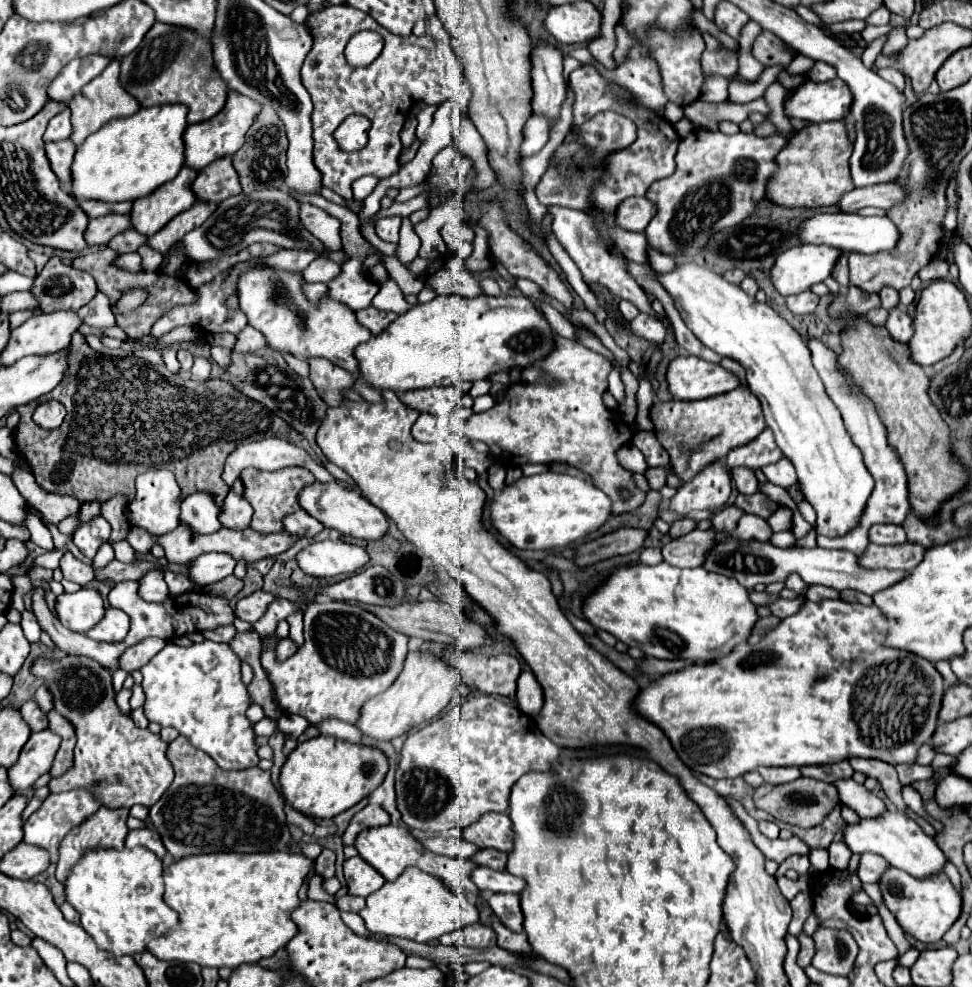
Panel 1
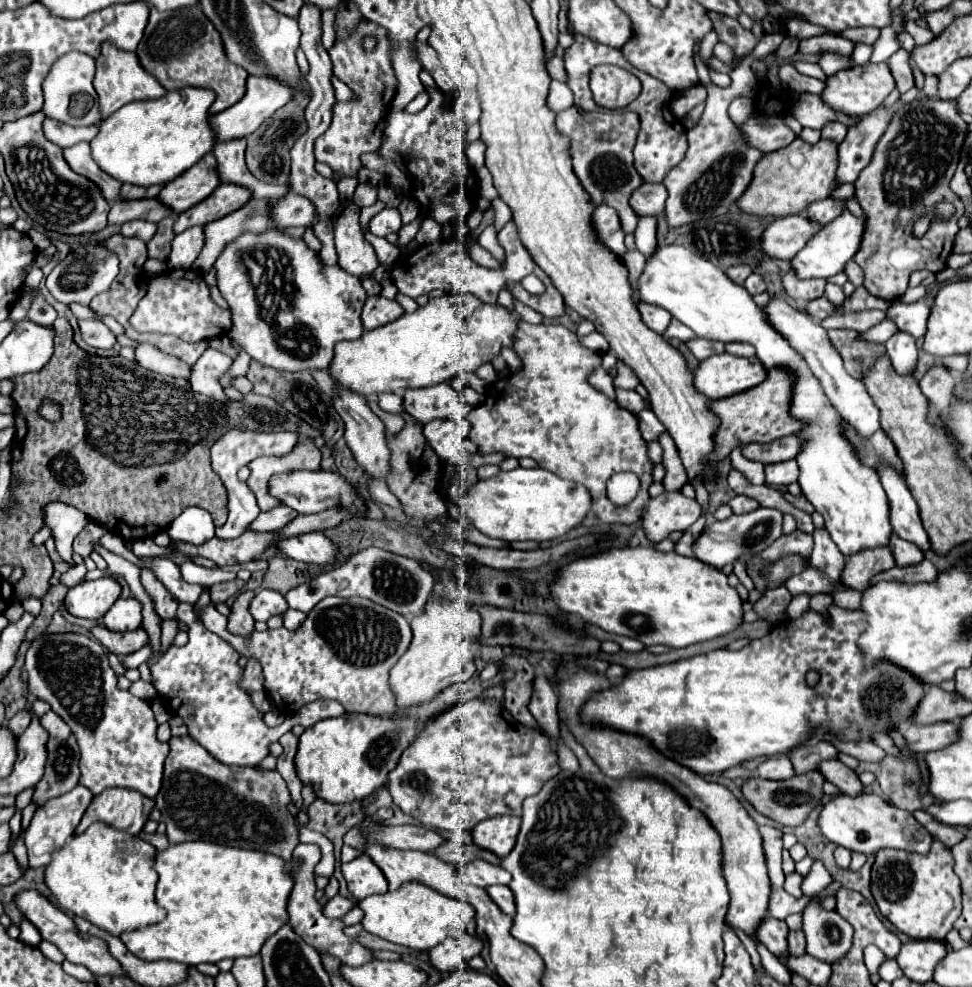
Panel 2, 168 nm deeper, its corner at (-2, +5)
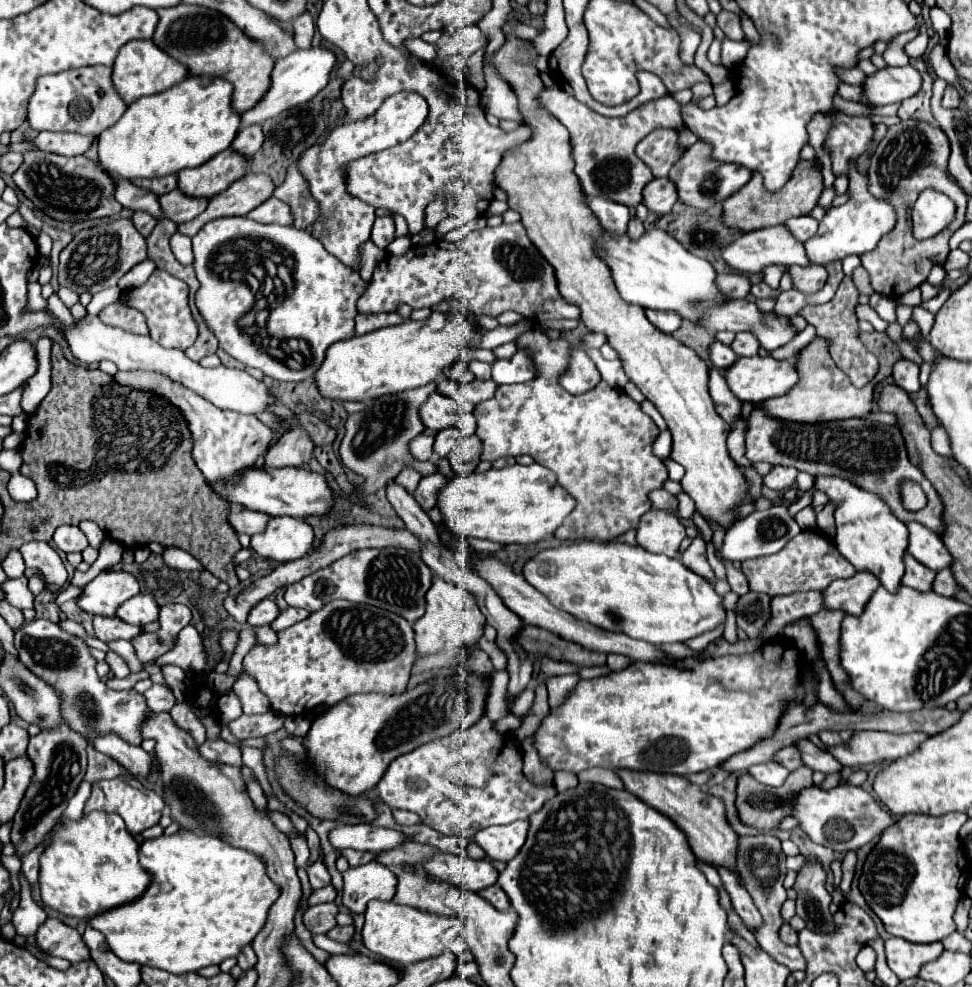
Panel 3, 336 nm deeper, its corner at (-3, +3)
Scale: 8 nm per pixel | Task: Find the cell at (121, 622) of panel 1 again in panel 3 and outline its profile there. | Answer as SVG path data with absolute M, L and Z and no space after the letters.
M139 593L117 609L117 617L131 625L147 625L159 619L159 603L153 593Z

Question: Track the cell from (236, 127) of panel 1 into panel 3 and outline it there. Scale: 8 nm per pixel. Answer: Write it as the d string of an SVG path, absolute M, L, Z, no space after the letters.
M309 47L309 49L295 49L293 53L289 53L287 57L279 59L273 75L271 75L271 87L267 91L267 95L263 97L263 101L259 101L257 107L245 111L241 115L243 125L253 125L253 123L265 123L267 119L275 117L277 113L281 113L283 109L307 103L309 99L313 99L321 89L327 87L329 83L329 75L331 71L337 67L337 55L327 49L327 47Z

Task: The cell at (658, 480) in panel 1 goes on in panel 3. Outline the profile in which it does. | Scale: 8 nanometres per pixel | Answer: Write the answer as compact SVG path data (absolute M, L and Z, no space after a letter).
M681 493L677 495L679 499L679 515L687 521L693 521L693 513L695 513L695 505L693 505L693 499L687 495L687 493Z

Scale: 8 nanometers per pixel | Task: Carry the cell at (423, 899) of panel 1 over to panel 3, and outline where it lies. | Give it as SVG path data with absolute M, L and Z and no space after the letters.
M371 901L365 911L365 925L361 931L363 945L389 961L401 965L425 961L447 951L449 943L463 933L463 921L457 917L439 917L431 913L417 911L407 905L397 905L393 901Z

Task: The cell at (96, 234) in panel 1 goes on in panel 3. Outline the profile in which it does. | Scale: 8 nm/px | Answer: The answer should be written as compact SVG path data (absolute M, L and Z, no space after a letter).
M179 189L165 193L159 197L161 207L165 209L165 215L175 221L175 223L185 223L195 219L201 211L207 209L207 199L199 199L199 197L189 197L185 193L181 193Z

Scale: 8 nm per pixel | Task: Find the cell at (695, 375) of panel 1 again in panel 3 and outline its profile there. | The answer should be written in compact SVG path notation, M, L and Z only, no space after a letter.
M741 357L733 367L725 371L725 379L729 389L741 399L751 403L761 403L771 397L781 397L793 389L799 381L799 373L795 369L795 361L777 361L773 357Z

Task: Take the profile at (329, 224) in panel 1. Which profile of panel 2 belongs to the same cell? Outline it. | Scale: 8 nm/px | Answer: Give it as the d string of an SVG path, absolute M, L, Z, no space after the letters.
M288 193L274 201L272 219L278 227L314 227L316 225L316 207L310 199L302 195Z

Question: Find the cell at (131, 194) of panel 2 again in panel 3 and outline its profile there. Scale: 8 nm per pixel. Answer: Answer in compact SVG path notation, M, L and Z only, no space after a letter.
M169 175L169 177L161 177L161 179L159 177L157 179L135 179L133 183L137 187L153 191L155 195L163 195L163 193L177 189L177 175Z

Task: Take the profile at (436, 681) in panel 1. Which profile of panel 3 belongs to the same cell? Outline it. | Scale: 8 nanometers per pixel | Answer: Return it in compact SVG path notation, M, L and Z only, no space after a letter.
M433 577L433 585L427 591L427 611L413 625L417 651L421 655L413 673L421 673L427 669L435 669L435 667L459 665L463 657L471 653L471 651L463 651L463 647L475 645L483 635L483 627L485 627L485 617L479 611L477 599L473 597L473 593L467 593L467 589L459 585Z

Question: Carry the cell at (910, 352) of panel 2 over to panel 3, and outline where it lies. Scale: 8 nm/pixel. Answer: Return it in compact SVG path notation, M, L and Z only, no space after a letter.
M901 359L901 361L895 363L893 379L895 379L895 385L905 389L907 393L917 393L921 389L921 385L919 385L919 367L909 359Z

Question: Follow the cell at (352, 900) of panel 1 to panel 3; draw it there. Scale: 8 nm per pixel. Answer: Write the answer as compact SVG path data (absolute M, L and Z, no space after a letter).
M321 903L321 905L313 905L305 911L303 923L313 935L315 933L327 933L329 929L333 929L337 925L335 915L337 915L335 903Z

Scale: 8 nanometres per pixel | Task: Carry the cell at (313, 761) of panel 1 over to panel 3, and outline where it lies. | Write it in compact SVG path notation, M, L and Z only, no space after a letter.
M457 669L445 677L433 677L399 695L357 693L319 715L305 737L309 761L325 773L331 787L361 795L371 791L389 763L425 743L451 735L457 729L469 729L485 713L485 701L491 689L491 677Z

